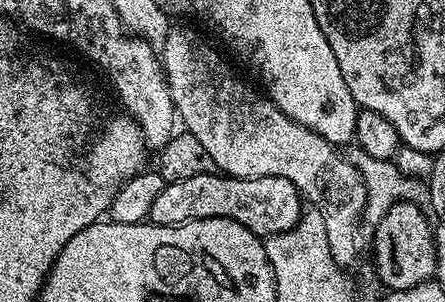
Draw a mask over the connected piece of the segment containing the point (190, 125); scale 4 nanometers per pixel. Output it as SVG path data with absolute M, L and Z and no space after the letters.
M170 28L168 35L165 36L165 44L159 53L159 61L165 71L165 82L169 84L171 91L171 99L173 105L177 109L177 116L180 124L183 126L184 132L195 135L195 139L199 139L199 143L203 143L204 149L211 154L211 159L215 159L215 167L218 171L227 177L242 177L243 179L259 179L260 177L282 177L283 179L291 179L291 183L295 183L295 187L301 192L302 198L306 202L309 201L314 210L320 213L325 230L327 231L327 243L329 244L329 255L335 259L338 267L346 267L345 265L353 265L357 261L357 256L361 253L361 225L363 226L363 218L365 215L365 204L367 203L367 187L365 180L359 175L359 171L349 161L348 156L339 154L338 146L332 145L327 139L323 139L318 133L312 133L307 127L303 127L299 123L295 123L287 115L283 115L283 111L279 111L279 107L275 107L275 103L270 101L264 92L252 89L245 81L240 81L233 74L233 69L227 62L221 58L222 50L216 44L208 45L199 34L193 29L177 29Z

